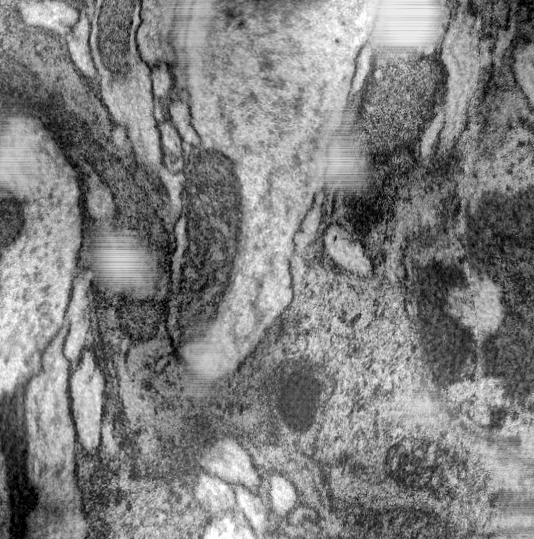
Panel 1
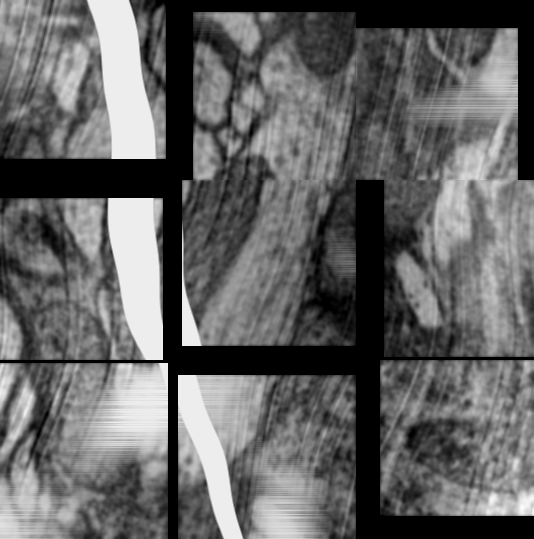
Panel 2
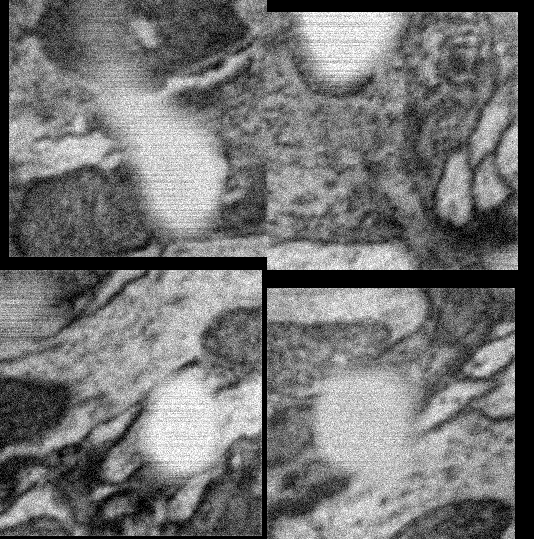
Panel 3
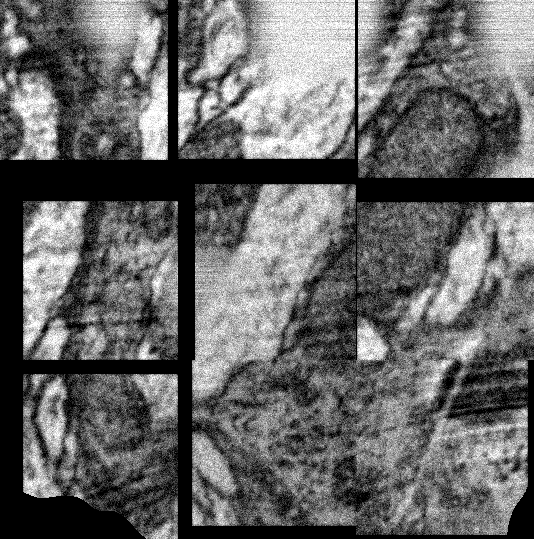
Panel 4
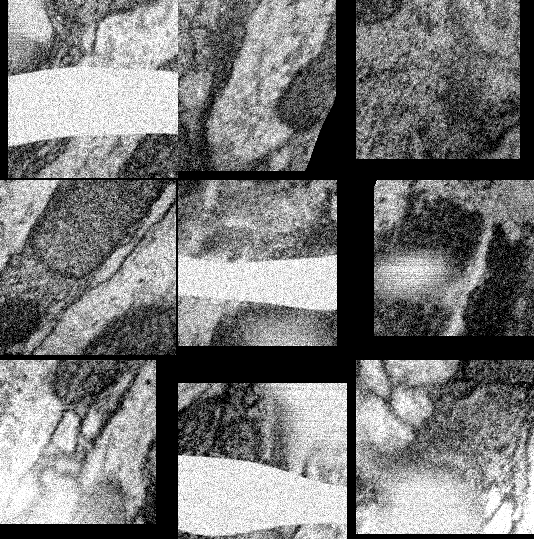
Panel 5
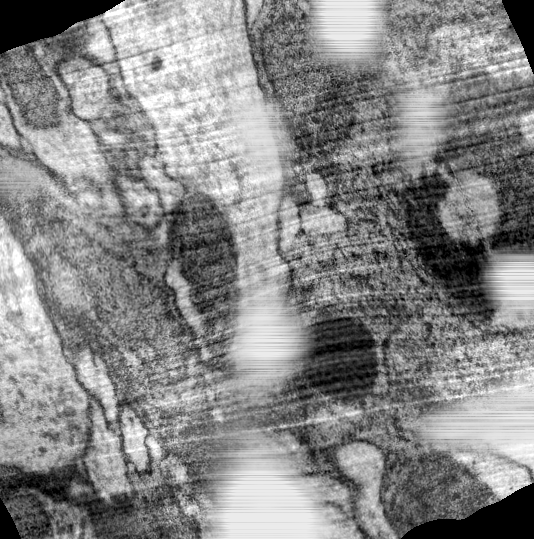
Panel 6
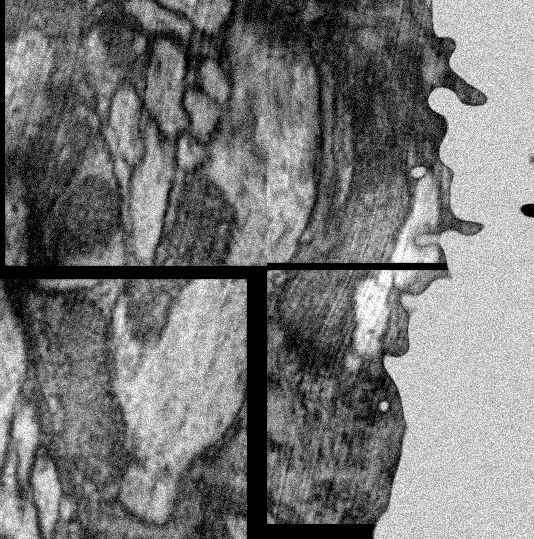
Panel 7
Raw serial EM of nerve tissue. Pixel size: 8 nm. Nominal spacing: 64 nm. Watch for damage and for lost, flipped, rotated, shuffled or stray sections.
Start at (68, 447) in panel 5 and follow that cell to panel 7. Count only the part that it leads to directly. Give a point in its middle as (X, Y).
(203, 116)

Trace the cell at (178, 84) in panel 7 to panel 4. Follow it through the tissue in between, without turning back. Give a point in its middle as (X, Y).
(224, 41)

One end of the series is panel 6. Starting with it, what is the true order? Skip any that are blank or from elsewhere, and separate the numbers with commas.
6, 1, 5, 3, 4, 2, 7

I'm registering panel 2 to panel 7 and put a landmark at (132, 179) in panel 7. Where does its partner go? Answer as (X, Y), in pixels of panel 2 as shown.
(68, 147)

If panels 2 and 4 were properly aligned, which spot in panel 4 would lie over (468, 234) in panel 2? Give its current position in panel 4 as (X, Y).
(459, 326)

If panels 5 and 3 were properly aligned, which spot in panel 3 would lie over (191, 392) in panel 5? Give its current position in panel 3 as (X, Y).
(367, 307)

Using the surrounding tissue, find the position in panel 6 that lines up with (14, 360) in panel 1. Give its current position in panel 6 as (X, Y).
(68, 457)

